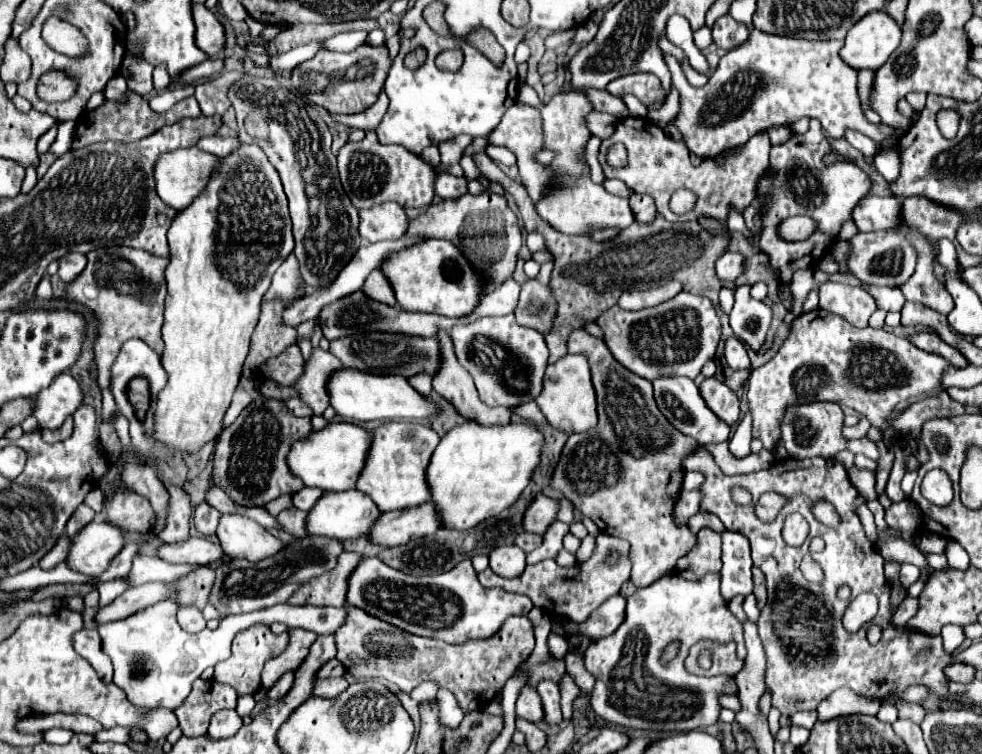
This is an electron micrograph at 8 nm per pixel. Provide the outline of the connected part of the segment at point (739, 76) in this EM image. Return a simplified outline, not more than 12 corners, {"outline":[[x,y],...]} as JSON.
{"outline":[[753,30],[701,88],[665,54],[687,148],[709,158],[817,118],[881,144],[843,40]]}

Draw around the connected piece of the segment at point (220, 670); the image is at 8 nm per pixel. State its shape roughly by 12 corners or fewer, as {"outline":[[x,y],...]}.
{"outline":[[255,624],[233,640],[229,660],[215,666],[215,682],[239,696],[261,688],[261,668],[289,644]]}

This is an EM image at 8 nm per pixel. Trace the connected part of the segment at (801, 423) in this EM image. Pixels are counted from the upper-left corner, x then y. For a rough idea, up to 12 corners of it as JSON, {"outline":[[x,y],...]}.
{"outline":[[833,402],[791,406],[781,424],[789,458],[877,460],[869,438],[845,440]]}

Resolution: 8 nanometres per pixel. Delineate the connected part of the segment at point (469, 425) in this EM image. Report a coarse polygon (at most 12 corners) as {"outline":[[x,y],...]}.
{"outline":[[465,420],[427,468],[443,526],[513,506],[541,464],[531,422]]}

